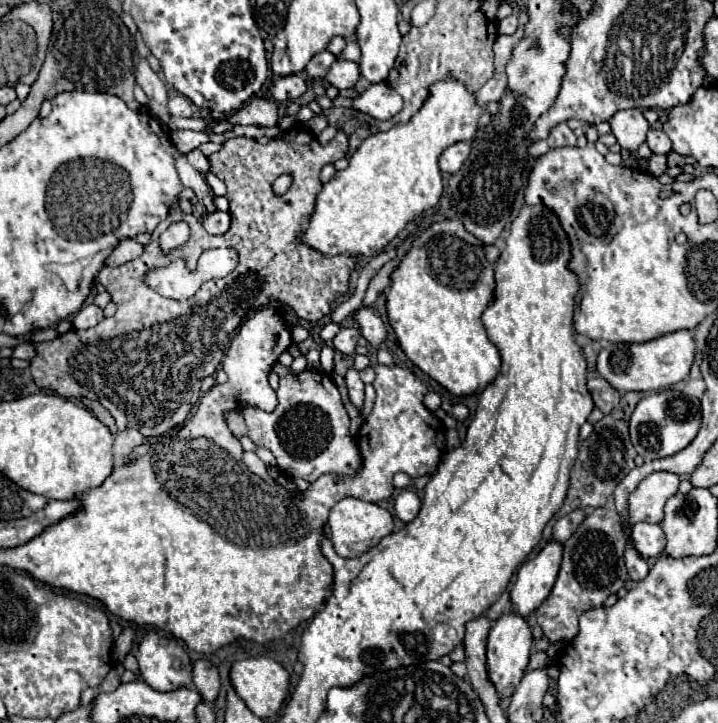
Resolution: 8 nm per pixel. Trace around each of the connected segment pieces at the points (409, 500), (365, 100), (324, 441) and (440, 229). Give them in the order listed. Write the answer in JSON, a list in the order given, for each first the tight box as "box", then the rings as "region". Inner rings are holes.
[{"box":[395,489,421,523],"region":[[[403,489],[395,499],[395,513],[403,523],[409,523],[411,519],[415,519],[415,515],[419,513],[419,507],[421,507],[421,499],[411,489]]]},{"box":[333,83,403,121],"region":[[[373,83],[369,85],[359,99],[346,98],[338,96],[333,99],[333,104],[339,107],[353,108],[357,111],[363,111],[379,121],[391,119],[395,113],[403,109],[403,99],[387,85],[387,83]]]},{"box":[243,361,361,483],"region":[[[279,361],[273,365],[273,371],[279,375],[277,407],[267,413],[259,407],[245,405],[243,417],[247,423],[247,437],[251,437],[255,445],[271,449],[277,467],[285,475],[301,477],[309,483],[323,473],[353,475],[359,469],[361,457],[349,433],[349,415],[331,377],[307,369],[293,373],[291,367],[285,367]]]},{"box":[387,219,501,397],"region":[[[459,219],[439,221],[429,225],[411,245],[409,253],[401,259],[391,275],[387,295],[389,323],[399,339],[403,353],[431,379],[441,383],[457,397],[481,393],[499,373],[501,359],[497,347],[489,341],[481,323],[481,313],[493,299],[495,288],[493,265],[483,253],[483,243],[473,237]]]}]

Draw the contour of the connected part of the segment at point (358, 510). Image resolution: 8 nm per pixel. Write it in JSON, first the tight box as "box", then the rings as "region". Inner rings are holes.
{"box":[329,497,395,557],"region":[[[345,497],[341,499],[329,515],[329,533],[331,533],[331,541],[335,551],[341,557],[359,557],[363,553],[367,553],[371,547],[375,547],[385,535],[389,535],[395,527],[393,517],[387,509],[369,503],[369,501],[361,501],[355,497]]]}

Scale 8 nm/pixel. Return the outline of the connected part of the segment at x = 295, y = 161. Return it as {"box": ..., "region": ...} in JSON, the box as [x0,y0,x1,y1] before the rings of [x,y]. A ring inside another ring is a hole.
{"box":[31,123,357,437],"region":[[[303,123],[289,127],[283,137],[271,139],[265,145],[247,137],[235,137],[223,143],[221,151],[209,155],[209,161],[211,161],[211,171],[227,185],[227,199],[231,205],[229,207],[231,227],[225,235],[211,235],[219,239],[215,247],[207,249],[237,247],[241,255],[241,263],[237,265],[237,269],[223,279],[203,283],[191,299],[185,301],[167,299],[157,291],[153,291],[151,287],[147,287],[143,279],[147,271],[167,265],[167,259],[173,257],[175,251],[179,251],[181,247],[163,255],[161,249],[153,247],[151,239],[145,245],[141,257],[113,269],[103,267],[101,273],[97,275],[97,281],[107,289],[111,299],[117,303],[117,313],[113,317],[103,319],[95,329],[87,329],[85,333],[69,331],[59,339],[35,345],[37,357],[31,359],[33,381],[39,387],[55,391],[63,397],[83,395],[89,399],[97,399],[105,409],[109,409],[121,431],[135,427],[143,437],[155,437],[181,425],[187,419],[193,403],[197,403],[199,399],[199,385],[201,385],[199,381],[217,371],[229,343],[229,333],[239,327],[247,311],[279,301],[281,305],[289,307],[297,317],[307,321],[319,321],[321,317],[331,313],[335,299],[347,291],[349,273],[357,263],[357,255],[351,253],[323,255],[303,243],[303,235],[309,227],[309,219],[315,209],[315,197],[321,191],[321,181],[319,181],[321,167],[325,163],[333,163],[335,159],[345,157],[347,152],[348,136],[341,129],[327,145],[321,145],[317,137]],[[281,173],[291,173],[293,185],[289,187],[287,193],[279,197],[273,193],[271,185]]]}

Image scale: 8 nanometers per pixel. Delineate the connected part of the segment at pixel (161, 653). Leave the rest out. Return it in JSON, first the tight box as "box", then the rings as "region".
{"box":[137,631,191,691],"region":[[[149,631],[143,635],[139,647],[137,647],[137,661],[139,661],[139,669],[143,679],[157,691],[173,691],[179,687],[187,687],[191,685],[191,659],[187,655],[187,651],[183,649],[183,645],[175,639],[175,637],[163,637],[155,631]]]}

